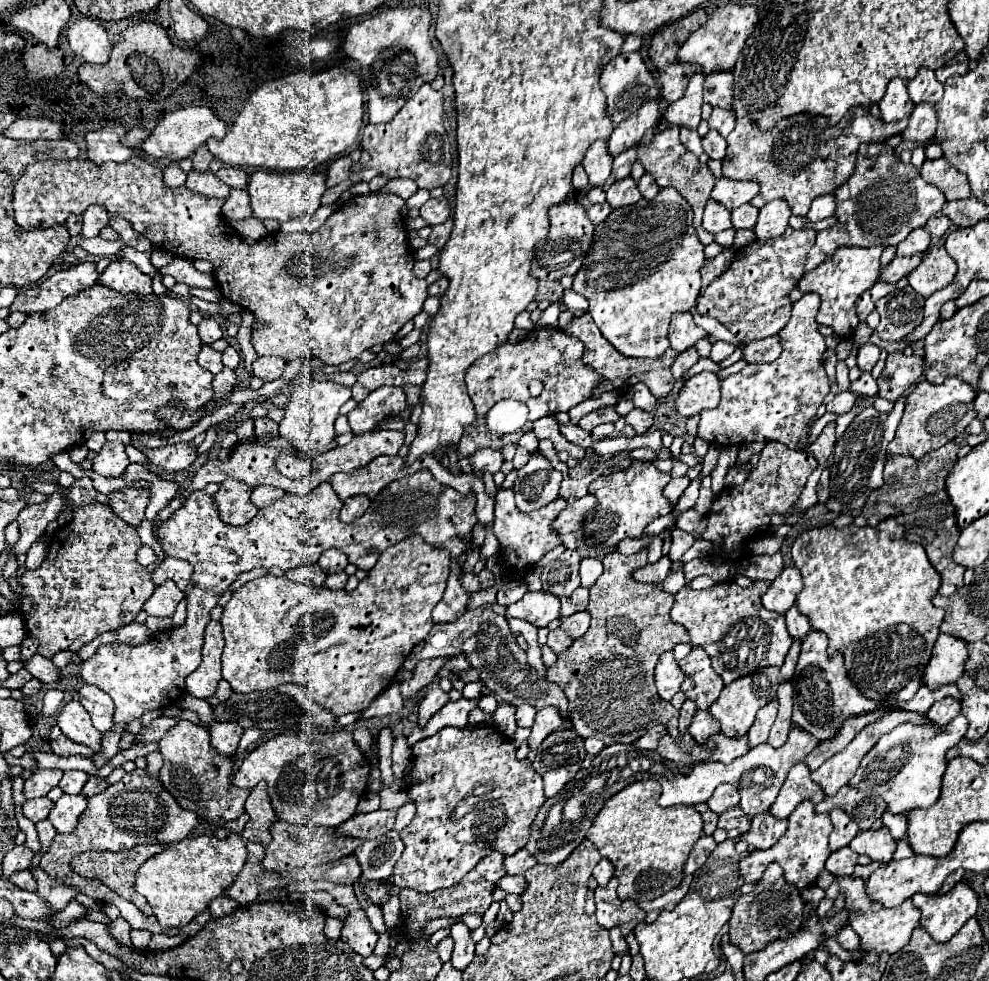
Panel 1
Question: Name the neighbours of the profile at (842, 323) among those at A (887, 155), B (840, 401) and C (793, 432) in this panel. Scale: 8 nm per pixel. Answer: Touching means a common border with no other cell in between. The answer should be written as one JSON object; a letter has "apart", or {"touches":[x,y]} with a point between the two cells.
{"A":{"touches":[844,246]},"B":"apart","C":{"touches":[819,304]}}

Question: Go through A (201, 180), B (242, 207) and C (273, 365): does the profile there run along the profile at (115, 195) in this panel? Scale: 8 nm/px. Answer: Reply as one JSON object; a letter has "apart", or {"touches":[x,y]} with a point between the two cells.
{"A":{"touches":[202,195]},"B":{"touches":[222,212]},"C":{"touches":[274,356]}}

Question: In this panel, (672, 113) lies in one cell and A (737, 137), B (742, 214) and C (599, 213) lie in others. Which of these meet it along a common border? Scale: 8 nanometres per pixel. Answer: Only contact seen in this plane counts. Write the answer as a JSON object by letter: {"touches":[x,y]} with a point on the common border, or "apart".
{"A":"apart","B":"apart","C":"apart"}

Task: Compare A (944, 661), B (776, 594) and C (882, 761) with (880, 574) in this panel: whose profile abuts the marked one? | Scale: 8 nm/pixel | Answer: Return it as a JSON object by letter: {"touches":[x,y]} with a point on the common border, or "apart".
{"A":{"touches":[929,658]},"B":{"touches":[803,583]},"C":"apart"}

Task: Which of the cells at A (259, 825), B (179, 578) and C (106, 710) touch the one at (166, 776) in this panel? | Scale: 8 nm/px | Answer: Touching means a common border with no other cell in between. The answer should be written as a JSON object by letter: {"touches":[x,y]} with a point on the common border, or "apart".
{"A":{"touches":[245,800]},"B":"apart","C":"apart"}

